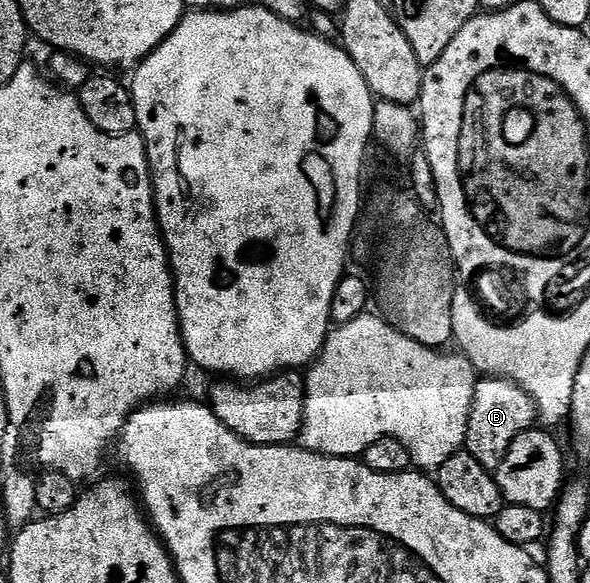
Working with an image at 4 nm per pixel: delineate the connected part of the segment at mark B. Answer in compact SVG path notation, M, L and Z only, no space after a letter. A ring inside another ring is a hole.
M477 379L464 448L474 458L478 458L478 462L482 462L487 472L494 474L498 466L502 466L502 458L506 458L514 438L529 431L536 423L535 402L518 385L503 379Z

